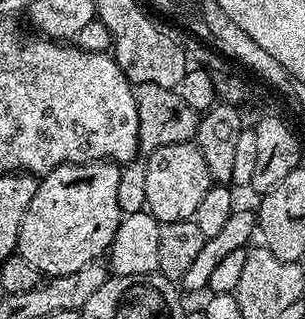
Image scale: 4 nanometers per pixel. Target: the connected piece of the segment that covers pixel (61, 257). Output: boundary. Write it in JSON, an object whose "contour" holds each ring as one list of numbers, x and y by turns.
{"contour":[[112,161,60,165,37,182,35,199,23,215,17,253,46,278,71,275,79,267,104,258,123,216,119,207,122,166]]}

